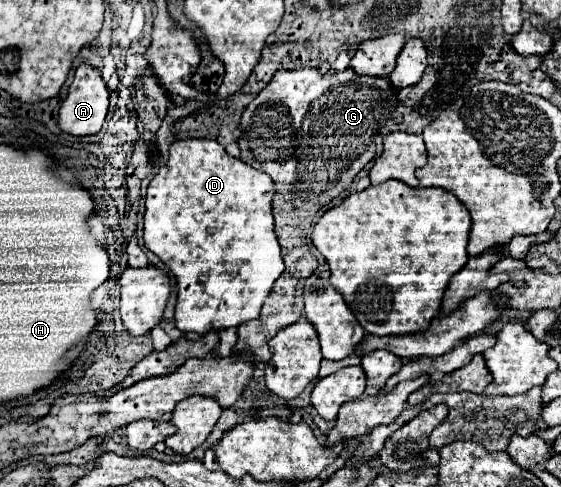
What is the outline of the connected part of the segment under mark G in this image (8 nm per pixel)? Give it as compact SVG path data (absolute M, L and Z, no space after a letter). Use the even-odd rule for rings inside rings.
M317 68L299 70L279 70L263 92L245 108L241 116L241 160L245 164L253 162L283 162L285 166L259 166L261 172L269 174L275 184L273 198L273 218L275 230L281 242L281 254L285 262L285 272L277 278L273 292L263 304L261 316L253 322L239 326L239 340L235 352L251 350L257 360L269 362L269 340L291 322L303 316L303 282L317 270L317 260L309 250L301 250L299 244L309 244L309 232L317 216L329 208L343 188L335 184L351 160L335 160L347 144L375 144L379 130L385 126L391 110L397 106L397 90L387 78L357 76L353 70L339 74L321 72ZM329 188L331 192L329 200Z

